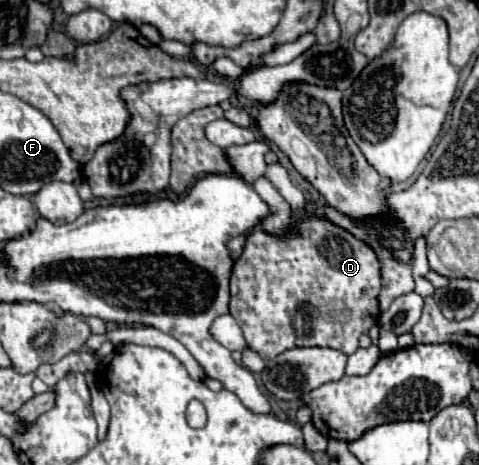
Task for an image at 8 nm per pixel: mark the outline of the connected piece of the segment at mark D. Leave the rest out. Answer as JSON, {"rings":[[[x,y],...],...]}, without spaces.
{"rings":[[[304,219],[296,235],[274,237],[252,233],[244,253],[234,261],[230,277],[230,313],[236,317],[246,343],[264,359],[274,359],[294,347],[330,347],[344,355],[358,349],[360,335],[368,333],[376,323],[380,293],[380,265],[376,253],[364,241],[358,241],[348,231],[332,225],[326,219]]]}

